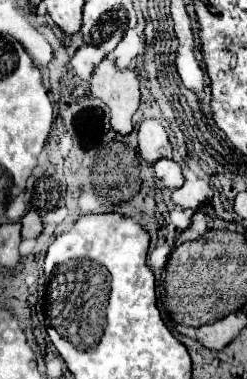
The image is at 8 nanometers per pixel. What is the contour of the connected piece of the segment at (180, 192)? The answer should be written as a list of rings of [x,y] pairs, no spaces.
[[[193,179],[193,181],[185,181],[179,189],[171,191],[171,201],[181,209],[195,209],[197,211],[209,203],[211,195],[213,195],[213,191],[205,181]]]

